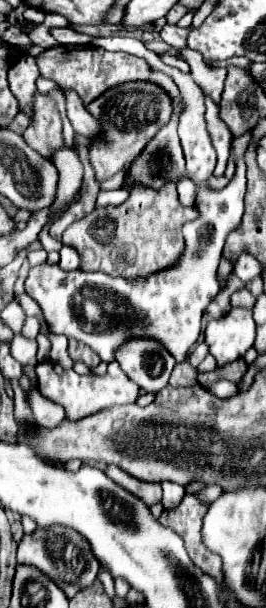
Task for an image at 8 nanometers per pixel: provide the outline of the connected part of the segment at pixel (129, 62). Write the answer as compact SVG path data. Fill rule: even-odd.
M57 45L57 47L45 49L41 55L37 55L35 61L45 79L55 81L59 87L75 87L83 103L91 103L97 95L101 95L109 87L123 85L129 81L147 81L147 83L155 83L157 87L161 87L171 97L173 109L181 107L183 111L185 107L177 83L169 75L161 71L153 71L145 59L139 59L131 53L111 53L99 47L87 47L87 45Z

